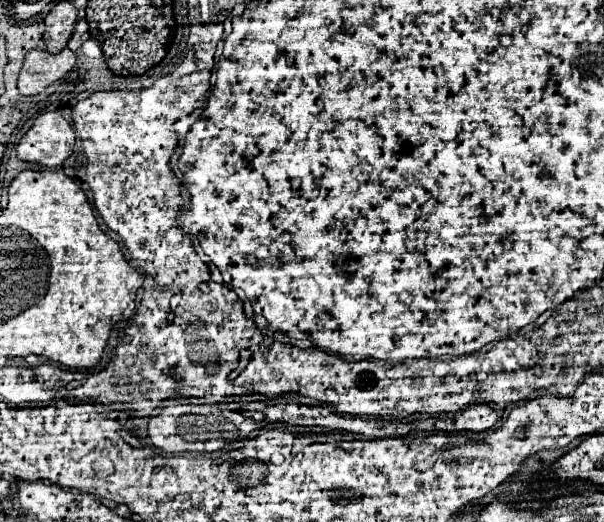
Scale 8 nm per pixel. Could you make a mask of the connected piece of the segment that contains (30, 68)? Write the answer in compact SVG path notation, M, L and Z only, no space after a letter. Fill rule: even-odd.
M64 47L56 55L40 49L28 51L18 75L18 91L22 95L42 93L50 83L58 81L74 65L76 65L76 55L68 47Z

